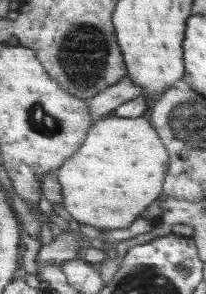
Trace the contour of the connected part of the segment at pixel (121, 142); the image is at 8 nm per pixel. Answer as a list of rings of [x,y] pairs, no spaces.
[[[107,115],[91,125],[83,147],[57,168],[56,176],[62,189],[60,203],[72,216],[74,223],[90,224],[98,229],[126,228],[162,192],[162,182],[166,182],[166,172],[169,171],[168,154],[162,139],[147,117]]]

